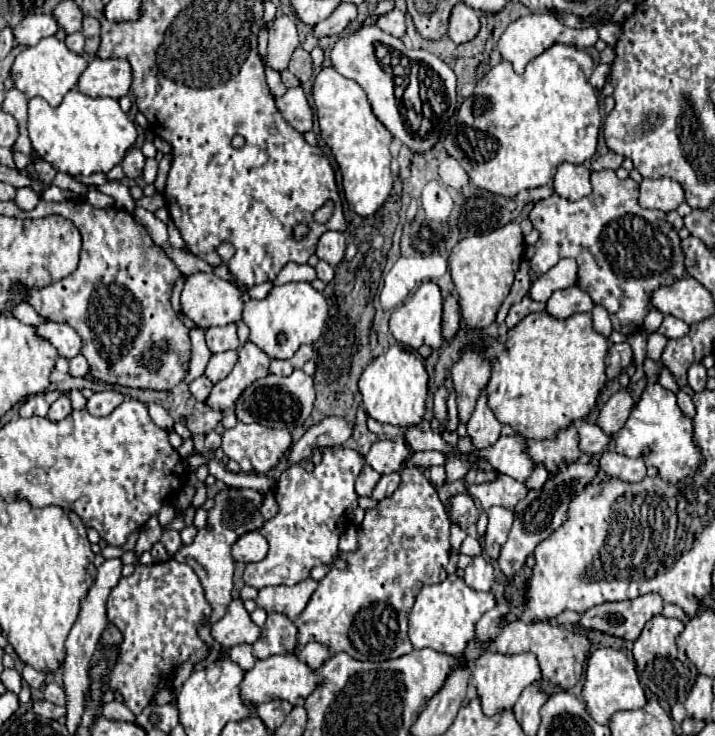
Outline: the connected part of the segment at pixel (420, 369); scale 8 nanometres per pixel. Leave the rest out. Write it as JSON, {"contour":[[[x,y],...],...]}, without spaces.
{"contour":[[[401,345],[389,347],[385,353],[375,357],[363,371],[359,379],[359,391],[363,395],[365,411],[377,419],[379,423],[389,423],[397,427],[411,427],[421,423],[425,415],[425,399],[427,399],[427,381],[429,375],[425,371],[423,361]]]}

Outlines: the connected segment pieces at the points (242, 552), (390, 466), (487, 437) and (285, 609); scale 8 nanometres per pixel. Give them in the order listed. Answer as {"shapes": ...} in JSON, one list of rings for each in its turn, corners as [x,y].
{"shapes":[[[[253,531],[253,533],[245,533],[243,537],[239,537],[239,541],[233,545],[233,559],[241,561],[241,563],[255,563],[255,561],[263,561],[263,557],[267,557],[269,545],[267,539]]],[[[383,439],[377,441],[371,451],[365,455],[365,461],[381,475],[393,473],[399,469],[399,465],[409,457],[407,443],[399,439]]],[[[485,391],[479,395],[479,401],[471,415],[471,421],[467,421],[467,431],[469,431],[469,437],[473,439],[473,445],[477,449],[493,445],[501,435],[501,423],[489,409]]],[[[305,579],[301,583],[295,583],[293,587],[289,585],[263,587],[259,589],[259,597],[255,599],[255,603],[267,613],[285,613],[289,615],[291,621],[295,621],[297,615],[305,609],[315,587],[317,587],[317,581],[313,579]]]]}

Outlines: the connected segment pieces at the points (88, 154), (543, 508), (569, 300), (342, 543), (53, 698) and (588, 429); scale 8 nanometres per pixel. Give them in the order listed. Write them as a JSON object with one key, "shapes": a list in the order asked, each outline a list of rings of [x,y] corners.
{"shapes":[[[[75,89],[65,95],[59,107],[51,107],[45,99],[33,97],[29,101],[27,129],[33,149],[41,159],[49,161],[55,171],[85,177],[99,171],[109,173],[123,161],[137,139],[135,122],[119,107],[117,99],[93,99]]],[[[571,463],[565,471],[561,471],[559,475],[555,475],[553,479],[549,479],[541,493],[537,491],[537,495],[531,501],[531,491],[527,493],[527,497],[523,501],[519,501],[519,505],[515,507],[515,521],[513,527],[509,531],[509,539],[507,543],[501,547],[501,555],[499,555],[499,567],[507,579],[507,583],[513,583],[515,575],[523,569],[525,559],[533,555],[535,547],[545,541],[555,529],[559,529],[559,525],[563,525],[563,521],[567,521],[567,509],[569,503],[583,493],[583,489],[593,483],[593,479],[597,477],[599,467],[593,463]]],[[[579,287],[555,291],[551,295],[551,299],[547,301],[547,313],[557,319],[565,319],[573,313],[591,311],[593,307],[595,307],[595,303],[591,301],[591,297],[587,293],[583,293]]],[[[354,525],[349,526],[345,533],[341,535],[339,541],[339,552],[355,551],[358,547],[357,528]]],[[[55,681],[47,683],[45,689],[43,689],[43,693],[45,693],[45,699],[47,699],[47,701],[51,701],[51,703],[55,703],[55,705],[65,705],[65,691],[63,691],[63,687],[57,685]]],[[[579,423],[579,437],[581,437],[581,451],[583,453],[605,453],[611,443],[611,435],[605,433],[597,423]]]]}

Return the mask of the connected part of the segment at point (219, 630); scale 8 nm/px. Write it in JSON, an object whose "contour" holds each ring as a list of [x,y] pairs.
{"contour":[[[235,599],[231,601],[227,615],[211,627],[211,633],[215,633],[215,641],[219,645],[235,647],[241,643],[255,643],[261,635],[261,629],[251,621],[243,601]]]}

